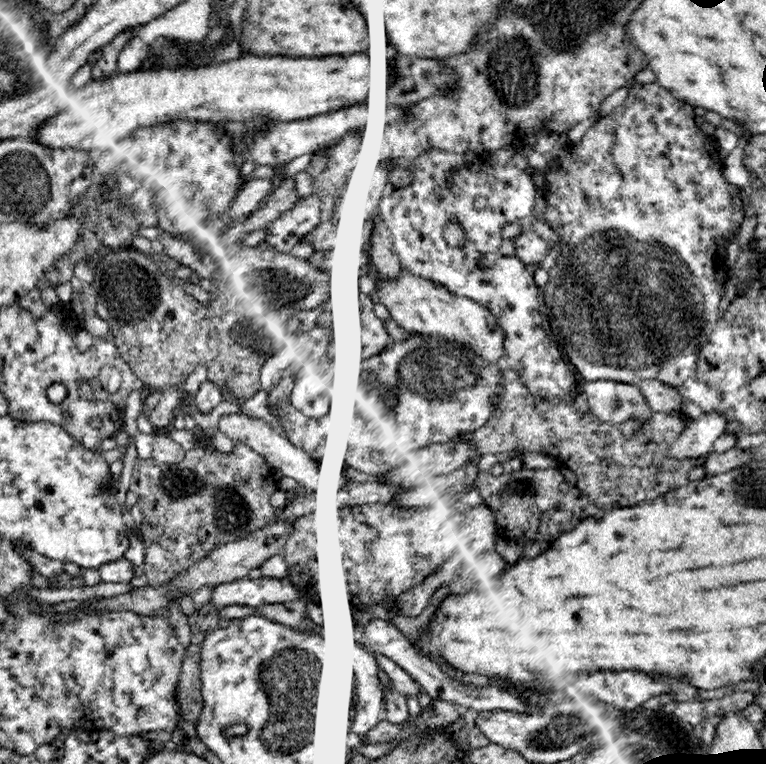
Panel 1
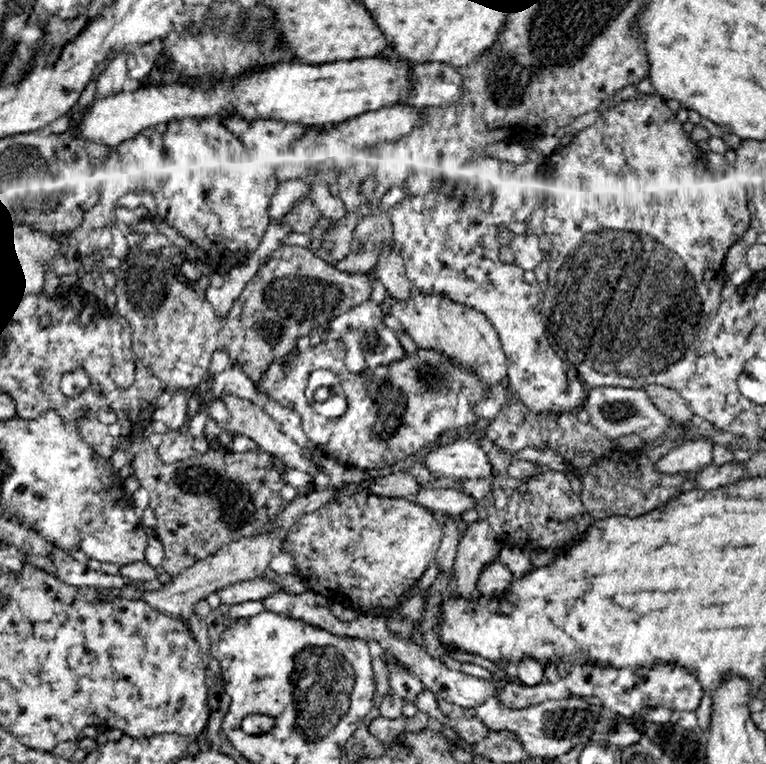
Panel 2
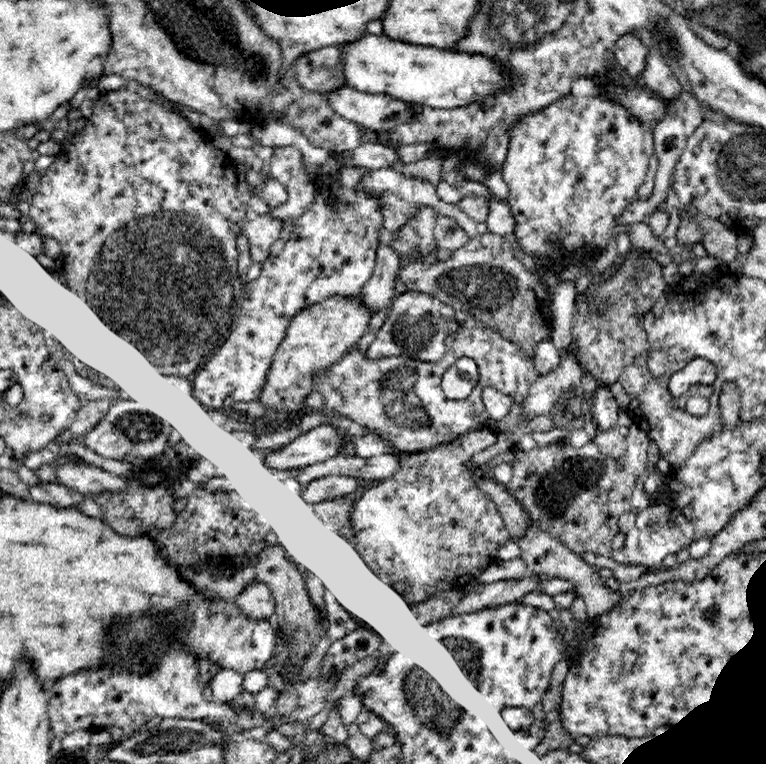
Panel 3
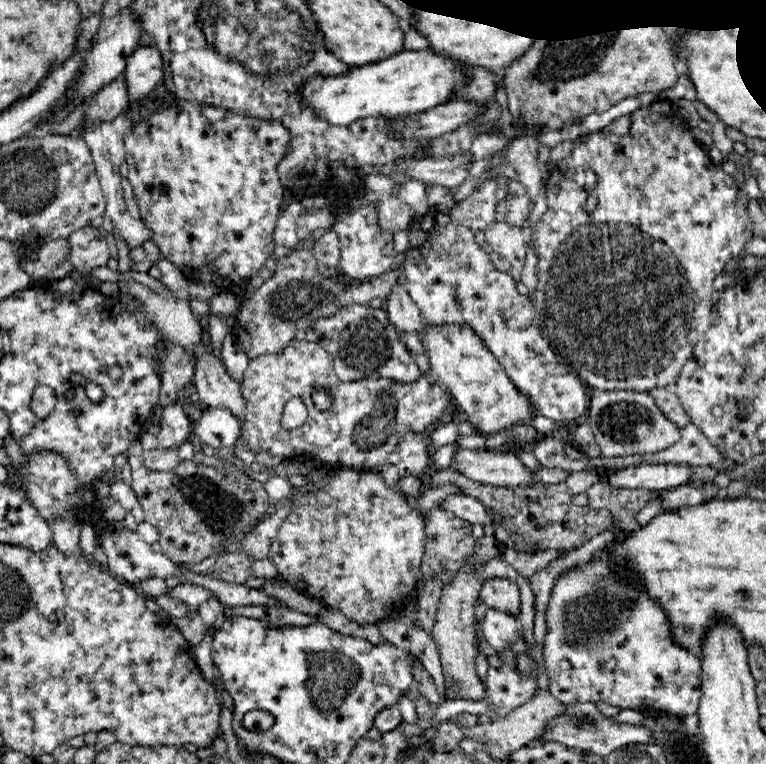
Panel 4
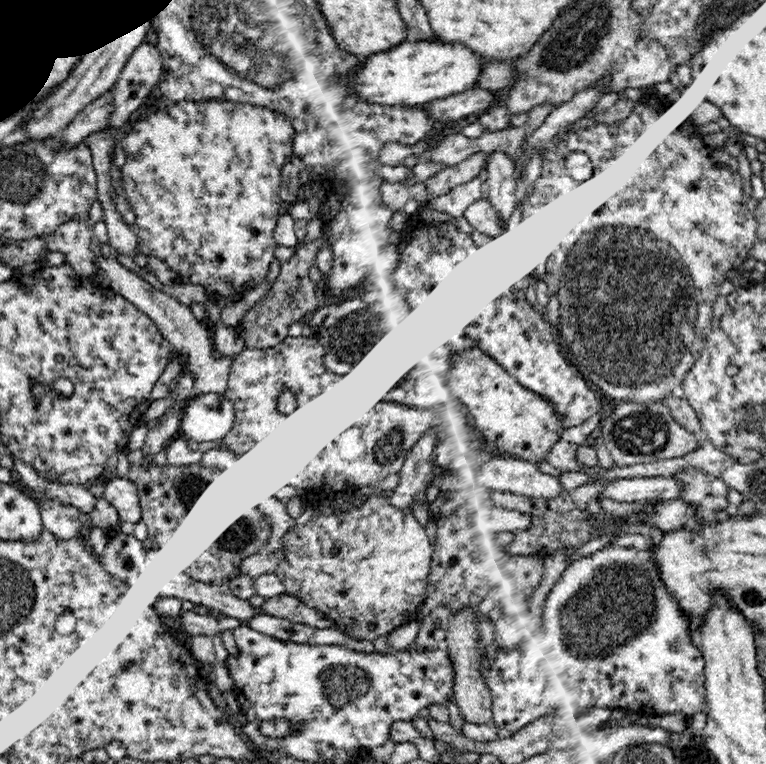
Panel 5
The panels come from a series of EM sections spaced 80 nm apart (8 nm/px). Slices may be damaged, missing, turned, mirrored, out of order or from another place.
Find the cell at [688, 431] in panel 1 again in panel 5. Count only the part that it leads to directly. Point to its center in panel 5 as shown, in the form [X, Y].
[656, 490]

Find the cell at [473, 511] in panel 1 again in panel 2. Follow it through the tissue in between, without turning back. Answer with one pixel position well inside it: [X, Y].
[478, 547]

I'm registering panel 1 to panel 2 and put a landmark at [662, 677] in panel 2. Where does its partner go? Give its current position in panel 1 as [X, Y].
[662, 672]

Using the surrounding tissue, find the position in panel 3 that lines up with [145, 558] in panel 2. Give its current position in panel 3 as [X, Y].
[633, 553]

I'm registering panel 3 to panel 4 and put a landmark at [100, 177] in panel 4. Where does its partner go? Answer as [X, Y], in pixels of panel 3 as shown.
[676, 165]

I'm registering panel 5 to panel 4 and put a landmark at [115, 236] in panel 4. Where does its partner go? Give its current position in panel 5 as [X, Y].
[106, 229]

